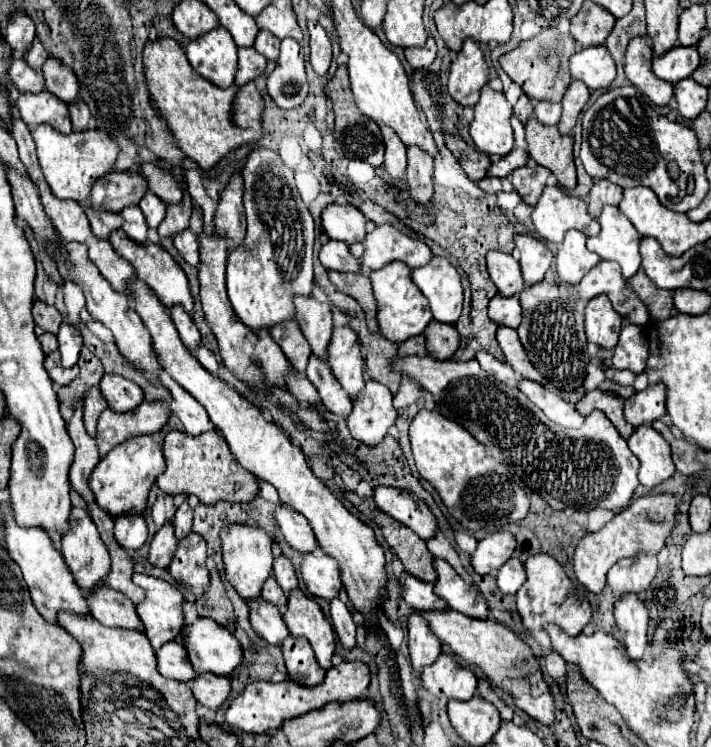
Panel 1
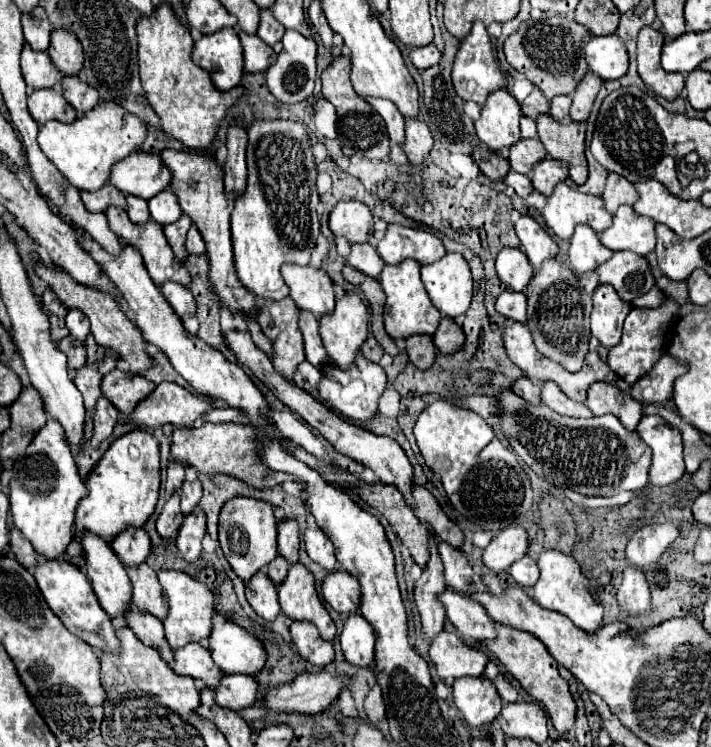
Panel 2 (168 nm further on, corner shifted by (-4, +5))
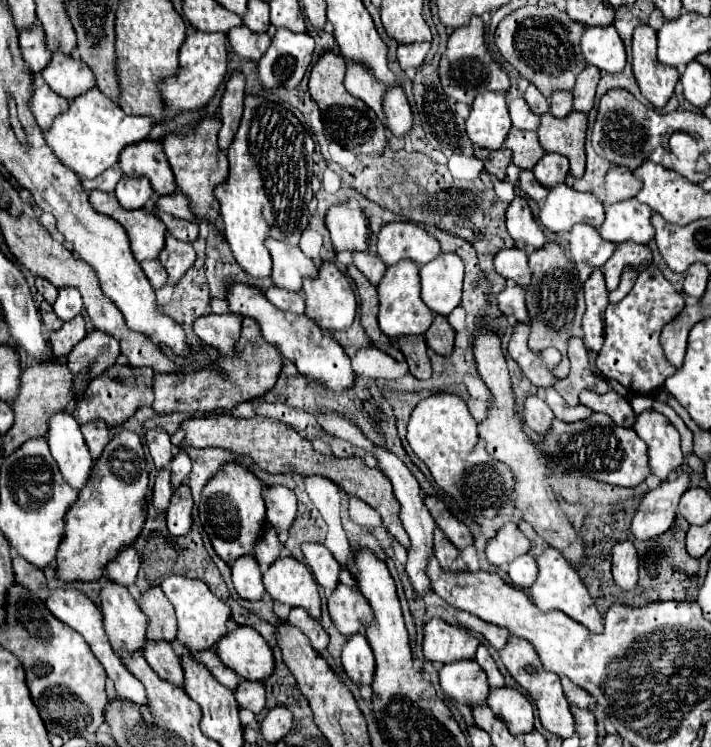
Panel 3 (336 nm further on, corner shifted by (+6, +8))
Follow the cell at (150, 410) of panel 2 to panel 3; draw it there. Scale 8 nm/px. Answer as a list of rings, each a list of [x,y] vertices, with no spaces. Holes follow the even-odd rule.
[[[251,317],[243,319],[243,333],[237,343],[237,357],[219,357],[225,375],[213,371],[197,371],[191,375],[181,373],[155,373],[153,377],[153,405],[155,413],[211,413],[217,409],[233,409],[237,403],[255,399],[267,393],[283,369],[281,353],[261,337],[261,327]]]

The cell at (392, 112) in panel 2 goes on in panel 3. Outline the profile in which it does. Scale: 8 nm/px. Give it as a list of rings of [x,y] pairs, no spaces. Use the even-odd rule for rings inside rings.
[[[347,65],[347,75],[345,75],[345,89],[361,99],[365,105],[369,105],[379,117],[383,117],[383,97],[387,93],[385,85],[379,85],[373,81],[373,77],[361,67],[361,65]]]

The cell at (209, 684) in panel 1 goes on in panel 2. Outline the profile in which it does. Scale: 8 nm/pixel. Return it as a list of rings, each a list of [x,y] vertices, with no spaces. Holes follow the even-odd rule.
[[[245,674],[223,676],[217,688],[217,704],[229,710],[243,710],[257,700],[257,680]]]

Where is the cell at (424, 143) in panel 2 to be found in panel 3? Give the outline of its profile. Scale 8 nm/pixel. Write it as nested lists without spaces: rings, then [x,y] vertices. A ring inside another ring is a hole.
[[[401,87],[387,89],[383,109],[385,109],[385,125],[393,131],[395,137],[405,137],[413,129],[413,113]]]

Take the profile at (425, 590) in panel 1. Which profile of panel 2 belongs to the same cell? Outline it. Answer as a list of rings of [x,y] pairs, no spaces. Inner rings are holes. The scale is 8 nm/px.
[[[447,590],[441,594],[441,602],[447,610],[447,618],[461,632],[465,640],[491,640],[495,638],[495,624],[487,616],[481,604],[475,604],[469,596]]]

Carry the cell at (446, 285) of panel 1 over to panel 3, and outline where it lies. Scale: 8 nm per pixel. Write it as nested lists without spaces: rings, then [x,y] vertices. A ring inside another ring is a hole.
[[[441,253],[419,269],[421,299],[435,315],[449,315],[461,303],[463,261],[455,253]]]

